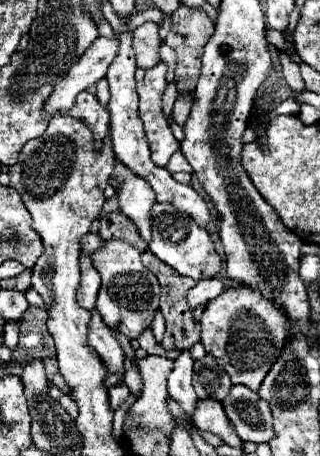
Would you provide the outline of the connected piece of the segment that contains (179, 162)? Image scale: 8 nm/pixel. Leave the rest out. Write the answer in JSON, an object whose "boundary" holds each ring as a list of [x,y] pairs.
{"boundary":[[[180,150],[176,151],[165,167],[171,174],[177,172],[192,173],[192,167],[189,165]]]}

